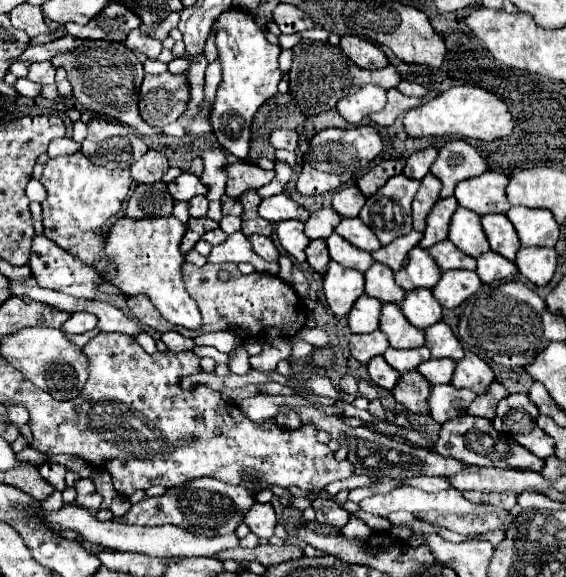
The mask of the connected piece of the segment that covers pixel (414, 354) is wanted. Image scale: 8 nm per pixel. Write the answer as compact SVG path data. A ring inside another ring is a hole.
M418 347L418 349L408 349L408 351L400 351L400 349L388 349L384 353L384 359L388 361L390 367L394 367L400 373L412 371L416 369L420 363L428 361L432 355L428 351L428 347Z

